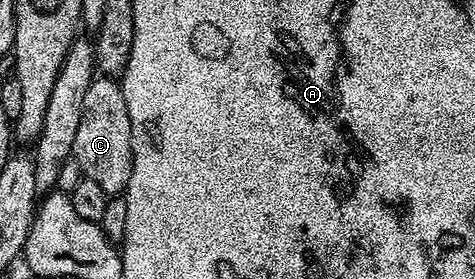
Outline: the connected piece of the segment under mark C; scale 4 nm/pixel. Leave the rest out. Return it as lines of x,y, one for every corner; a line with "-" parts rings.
93,78
90,89
86,89
72,153
78,159
83,178
98,181
109,197
119,196
127,187
132,172
132,126
123,86
115,78

